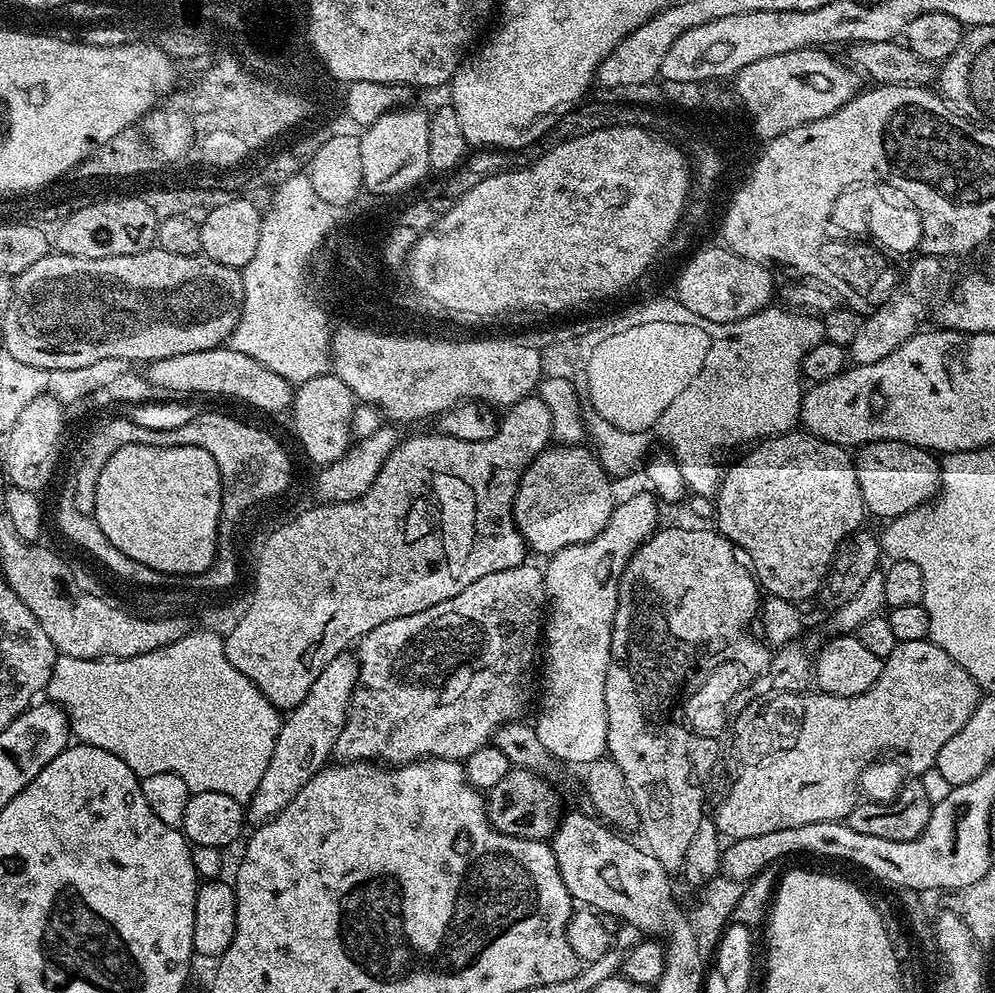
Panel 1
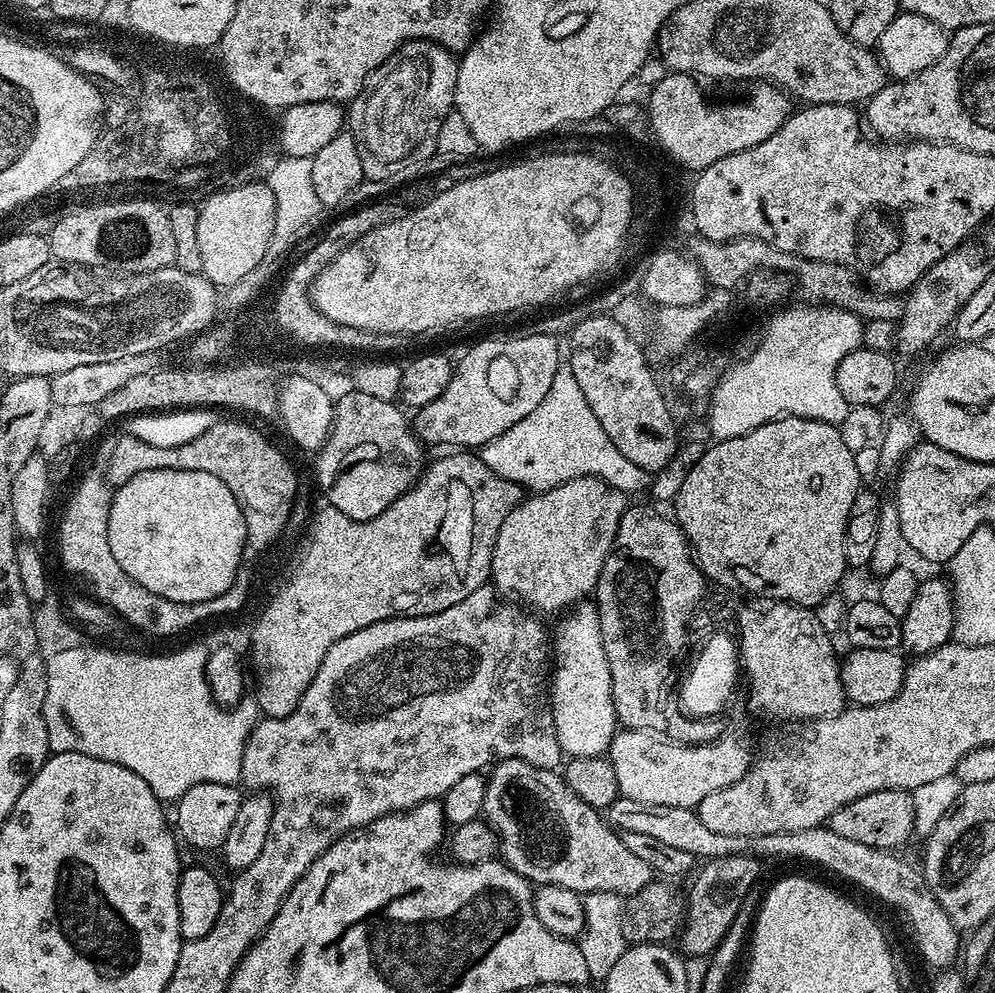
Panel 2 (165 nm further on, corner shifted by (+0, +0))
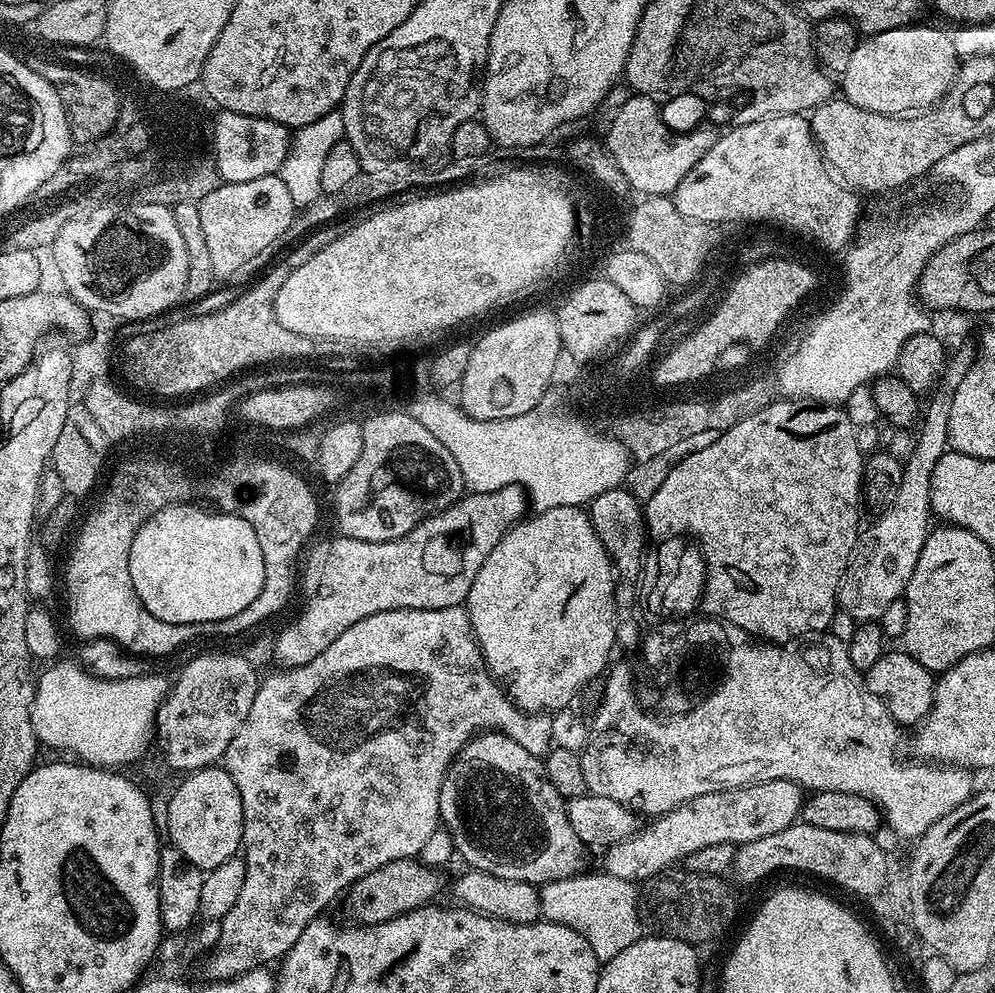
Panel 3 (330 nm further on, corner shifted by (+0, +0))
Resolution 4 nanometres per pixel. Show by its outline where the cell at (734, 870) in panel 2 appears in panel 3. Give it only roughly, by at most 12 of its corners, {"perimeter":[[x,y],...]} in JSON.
{"perimeter":[[803,822],[736,849],[744,884],[793,868],[855,893],[882,891],[877,837]]}

